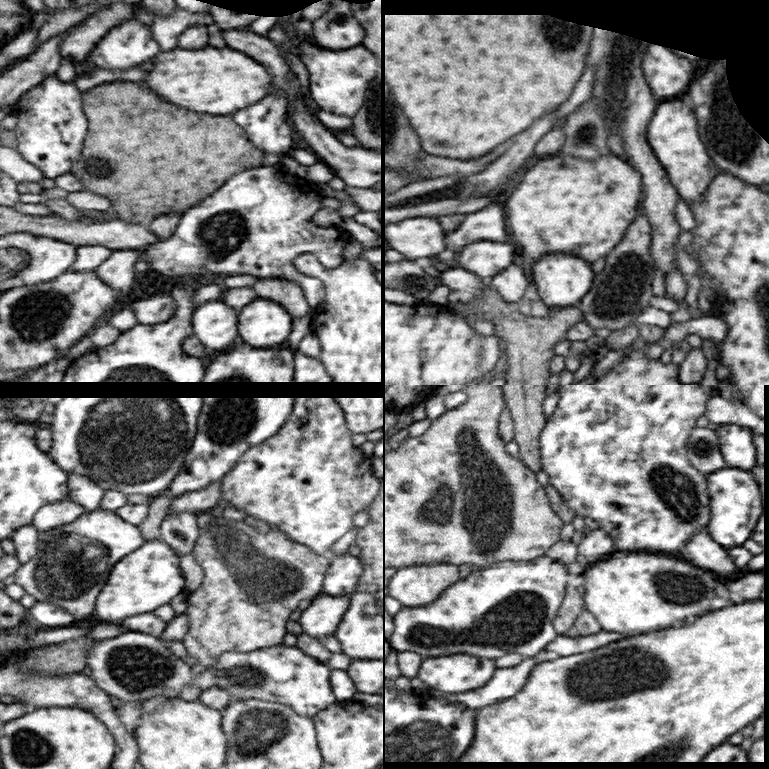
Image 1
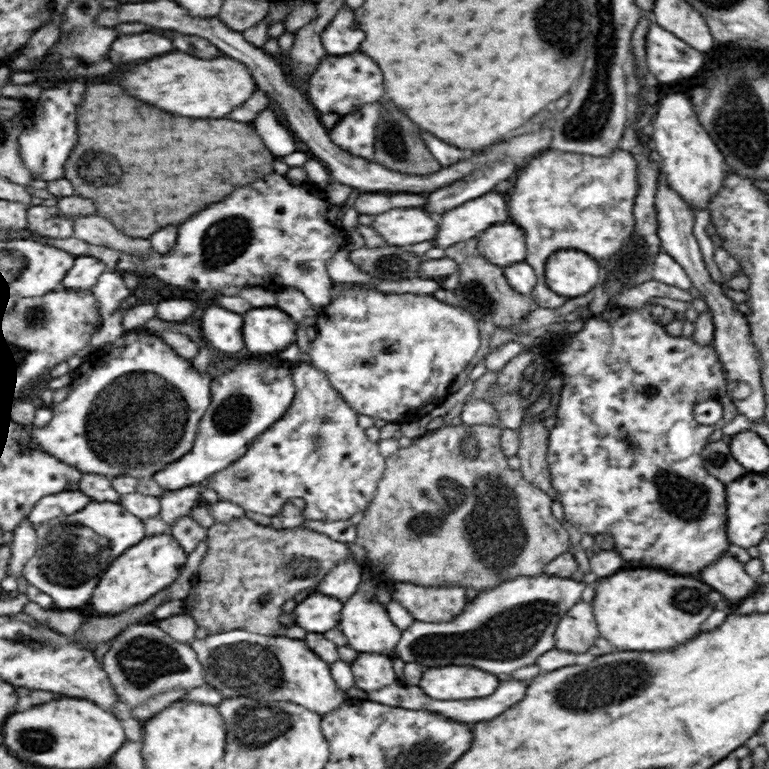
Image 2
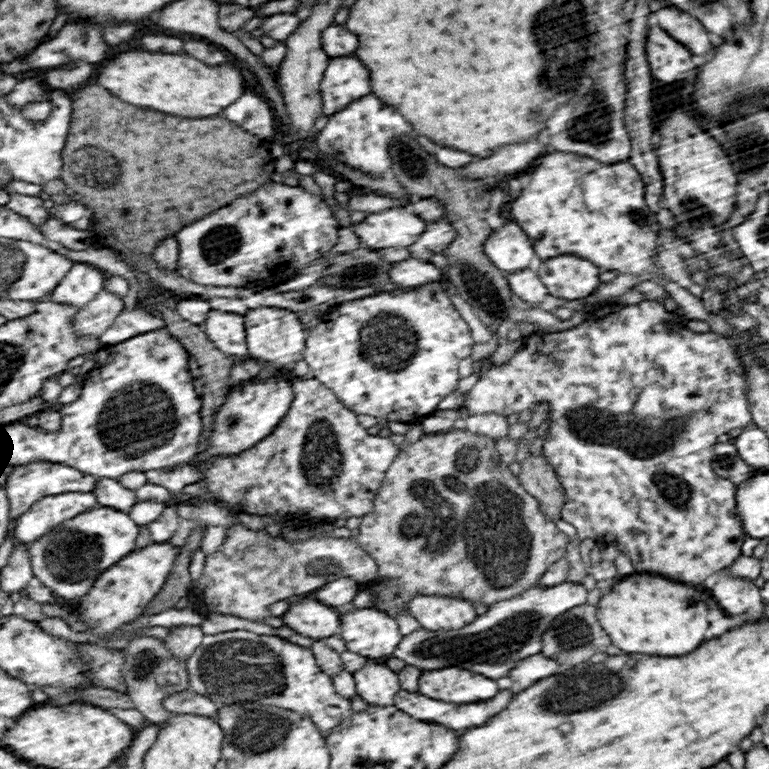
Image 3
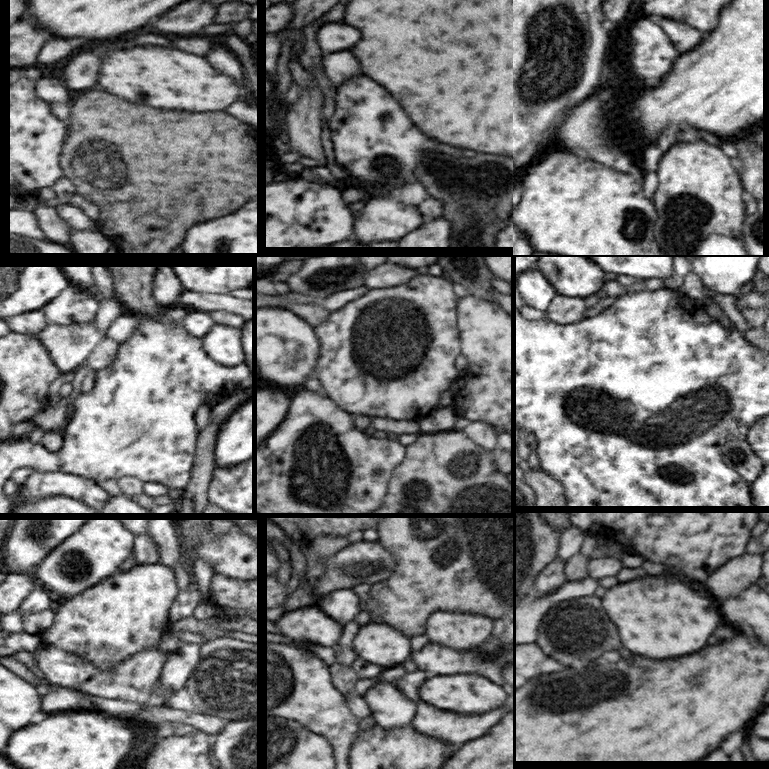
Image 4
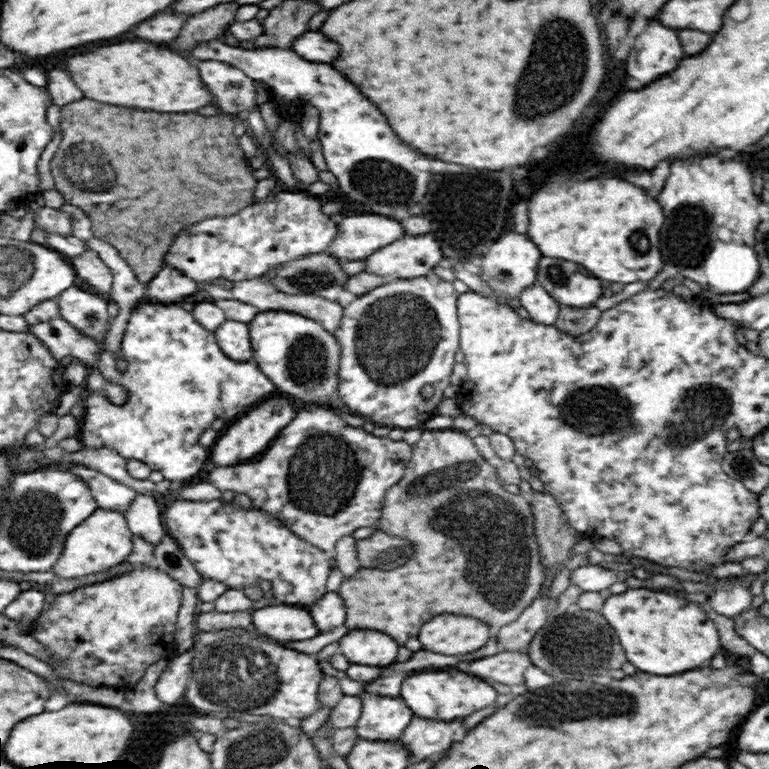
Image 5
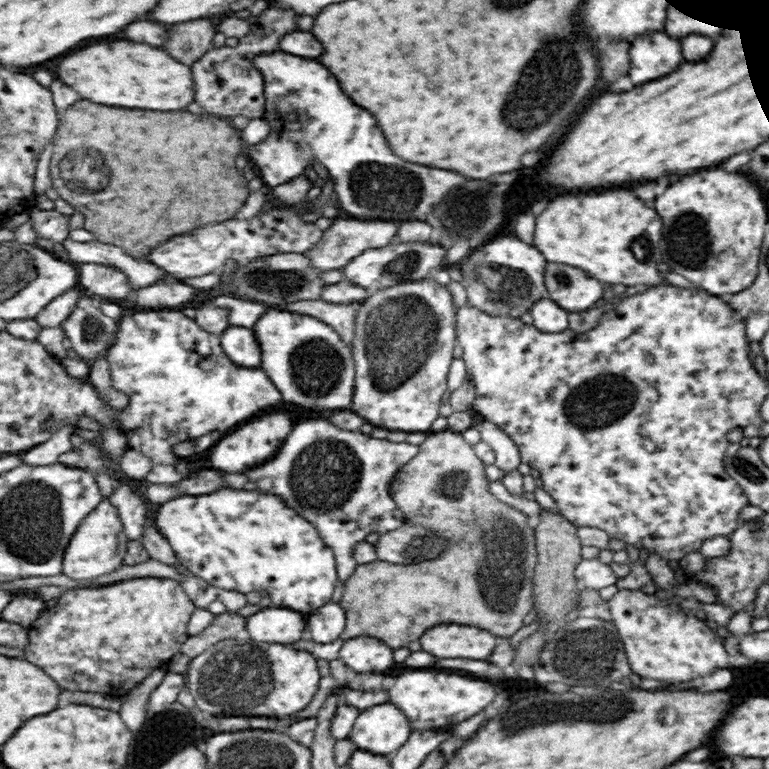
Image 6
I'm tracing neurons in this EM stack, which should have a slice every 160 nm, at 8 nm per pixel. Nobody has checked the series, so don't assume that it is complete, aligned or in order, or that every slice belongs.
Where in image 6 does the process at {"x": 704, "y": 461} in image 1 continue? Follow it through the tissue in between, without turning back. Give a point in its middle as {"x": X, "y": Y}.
{"x": 764, "y": 488}

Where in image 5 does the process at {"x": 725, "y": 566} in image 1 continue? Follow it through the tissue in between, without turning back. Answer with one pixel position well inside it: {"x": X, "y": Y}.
{"x": 761, "y": 632}

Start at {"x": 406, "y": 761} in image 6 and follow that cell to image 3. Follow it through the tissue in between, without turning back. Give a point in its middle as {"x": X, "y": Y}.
{"x": 454, "y": 717}

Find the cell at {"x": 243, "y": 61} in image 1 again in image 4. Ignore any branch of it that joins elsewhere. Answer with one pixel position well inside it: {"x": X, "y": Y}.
{"x": 160, "y": 76}

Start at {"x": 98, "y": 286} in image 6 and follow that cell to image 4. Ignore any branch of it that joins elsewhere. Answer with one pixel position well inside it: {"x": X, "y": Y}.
{"x": 91, "y": 245}

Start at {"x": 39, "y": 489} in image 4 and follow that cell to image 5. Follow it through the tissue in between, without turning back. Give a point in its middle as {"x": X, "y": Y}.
{"x": 112, "y": 495}

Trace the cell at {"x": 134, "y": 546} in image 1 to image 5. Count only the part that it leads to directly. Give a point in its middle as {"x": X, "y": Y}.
{"x": 103, "y": 541}

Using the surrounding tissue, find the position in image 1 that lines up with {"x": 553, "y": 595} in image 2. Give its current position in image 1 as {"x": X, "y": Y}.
{"x": 547, "y": 588}

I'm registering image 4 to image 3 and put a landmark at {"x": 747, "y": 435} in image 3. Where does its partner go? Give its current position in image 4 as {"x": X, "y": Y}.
{"x": 750, "y": 428}

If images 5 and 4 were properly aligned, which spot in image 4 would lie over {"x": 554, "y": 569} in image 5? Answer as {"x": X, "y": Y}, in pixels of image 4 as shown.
{"x": 557, "y": 560}

